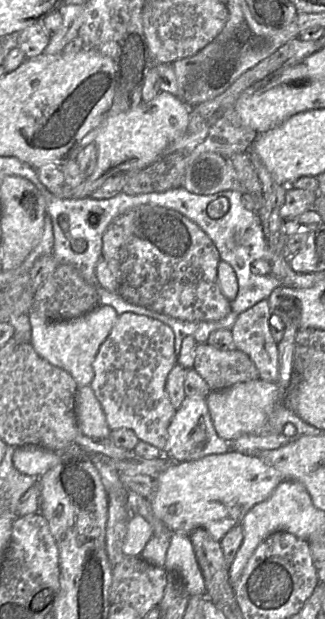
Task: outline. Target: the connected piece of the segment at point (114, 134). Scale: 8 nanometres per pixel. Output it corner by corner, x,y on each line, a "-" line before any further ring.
160,91
150,101
142,101
136,107
108,114
92,131
90,142
97,146
97,159
93,173
80,185
64,185
59,195
66,199
90,197
109,177
144,168
153,163
175,139
182,136
190,121
190,108
172,93

